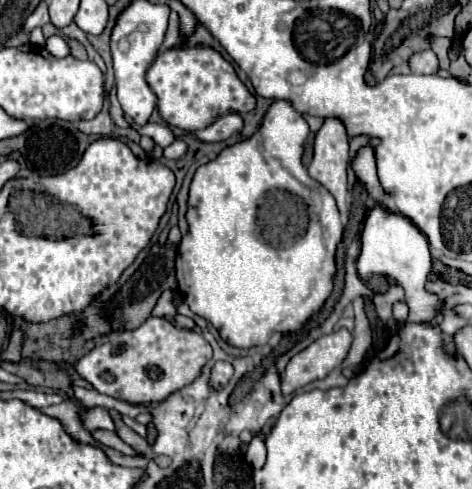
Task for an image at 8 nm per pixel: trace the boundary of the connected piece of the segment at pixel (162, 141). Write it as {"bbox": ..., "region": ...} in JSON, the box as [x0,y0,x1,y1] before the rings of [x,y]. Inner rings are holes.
{"bbox":[126,117,176,147],"region":[[[126,117],[126,121],[128,121],[128,125],[130,125],[132,129],[136,129],[140,135],[148,135],[148,137],[152,137],[154,143],[160,145],[160,147],[168,147],[168,145],[176,139],[176,135],[172,133],[172,129],[170,129],[168,125],[160,125],[160,123],[136,125],[136,123],[134,123],[132,119],[128,119],[128,117]]]}

